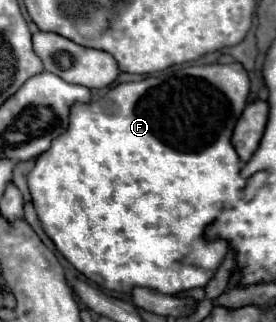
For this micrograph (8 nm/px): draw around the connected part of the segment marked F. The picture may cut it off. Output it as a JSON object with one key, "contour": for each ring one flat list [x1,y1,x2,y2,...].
{"contour":[[239,62,207,64,207,66,189,66,181,72,181,76,159,76,159,78,151,76,151,78,145,78,141,82,119,84,97,102,75,104,71,110,71,126,67,128,67,134,55,138,51,148,37,158,35,168,27,176,37,216,41,220,45,234,53,240,55,248,81,274,85,274,91,282,99,284,105,290,131,294,133,288,141,286,141,288,149,288,149,290,161,292,161,294,175,296,179,292,187,292,193,288,205,288,207,282,215,276,215,272,217,272,217,268,219,268,219,264,229,248,229,242,223,238,215,238,209,242,205,238,205,228,221,214,223,201,241,198,240,194,243,194,243,184,241,184,243,180,239,176,241,160,231,144,231,134,233,134,233,128,235,128,235,124,237,124,245,104,247,104,249,86,251,86,249,74]]}

